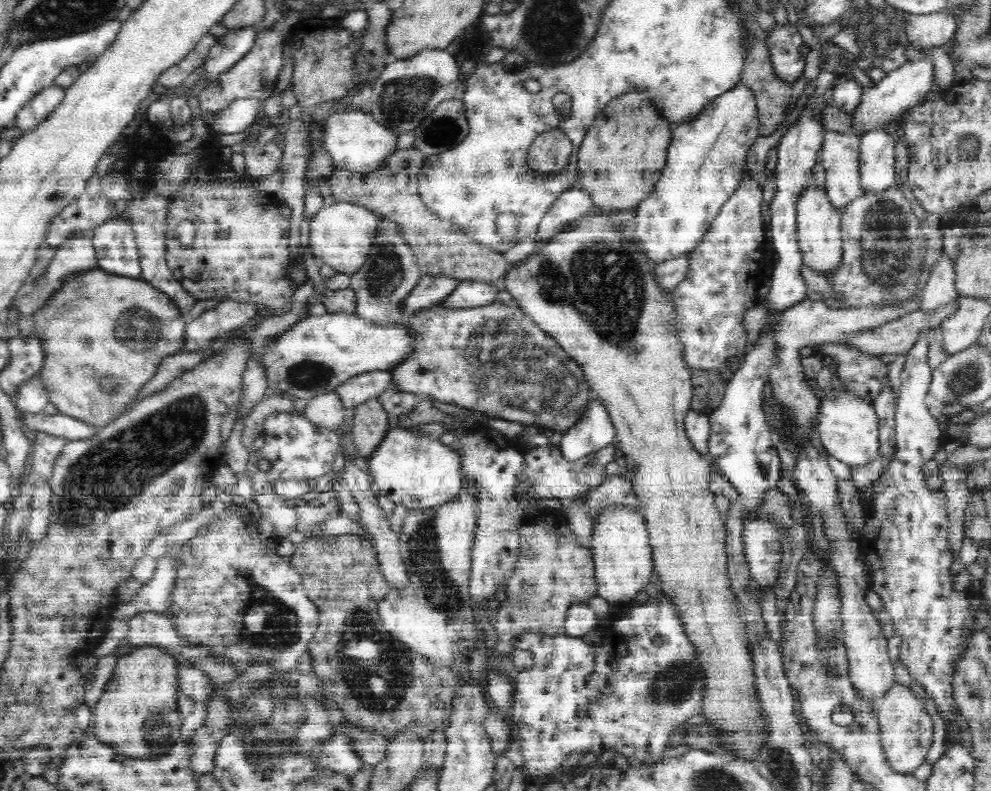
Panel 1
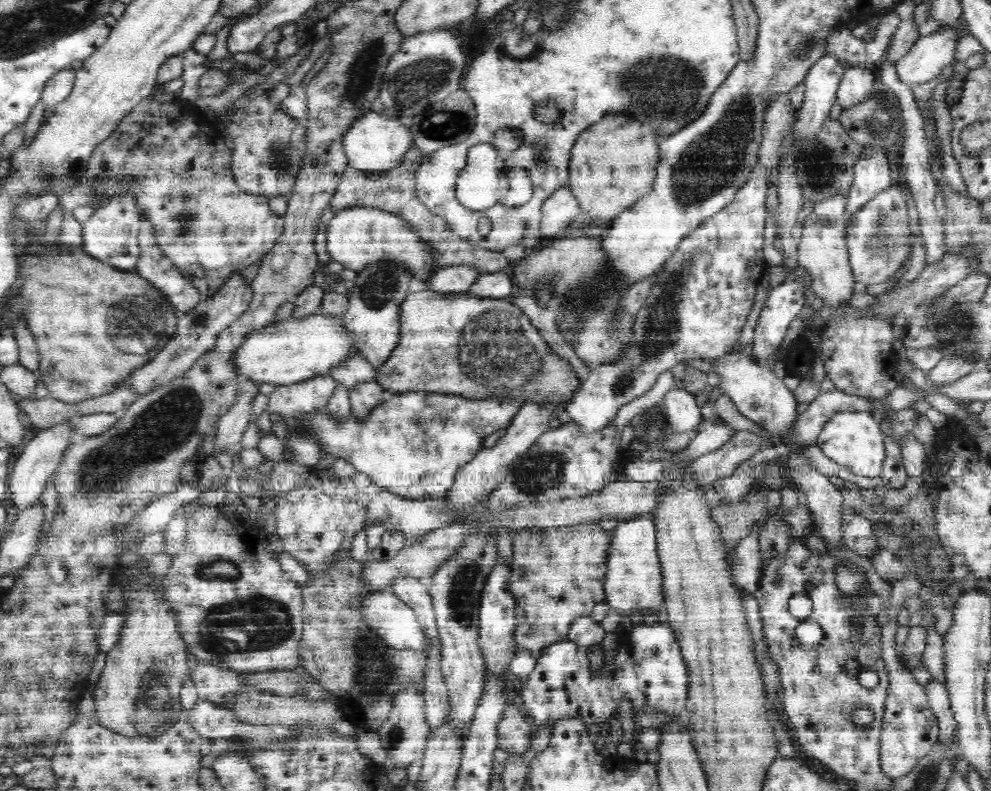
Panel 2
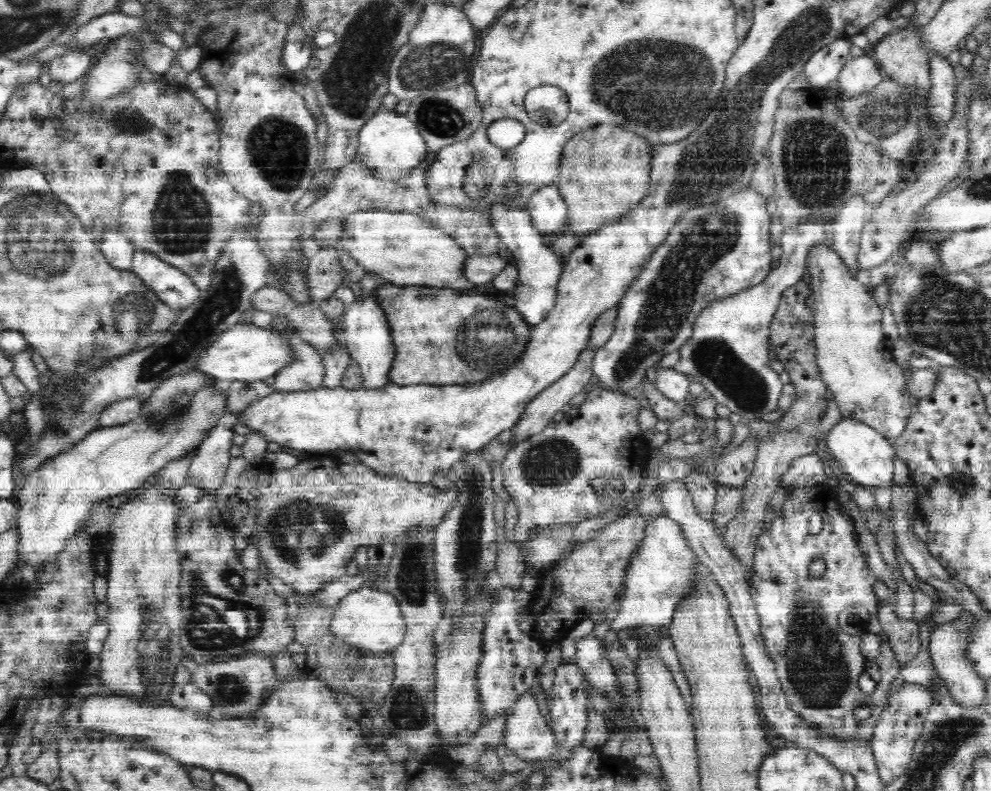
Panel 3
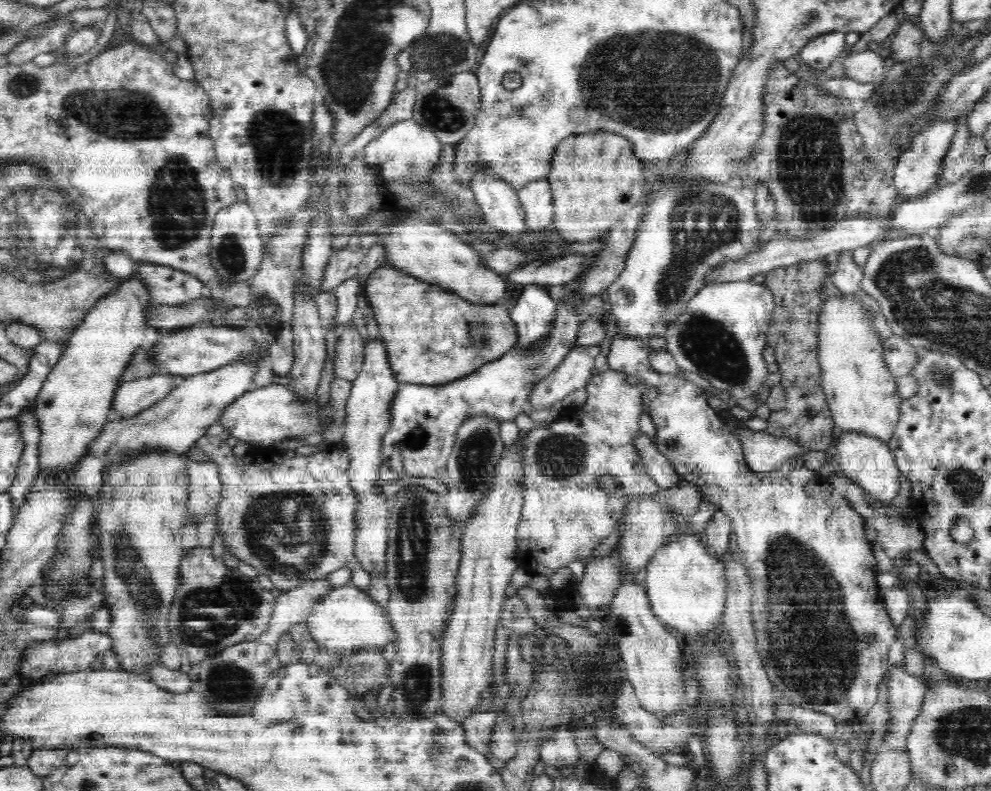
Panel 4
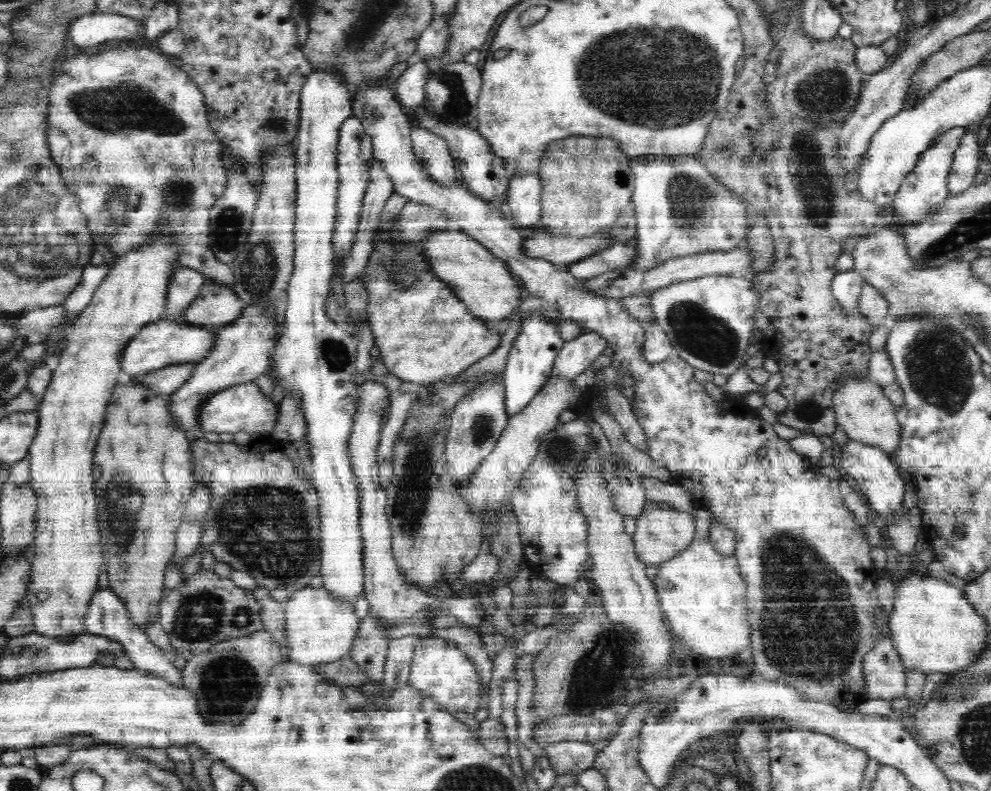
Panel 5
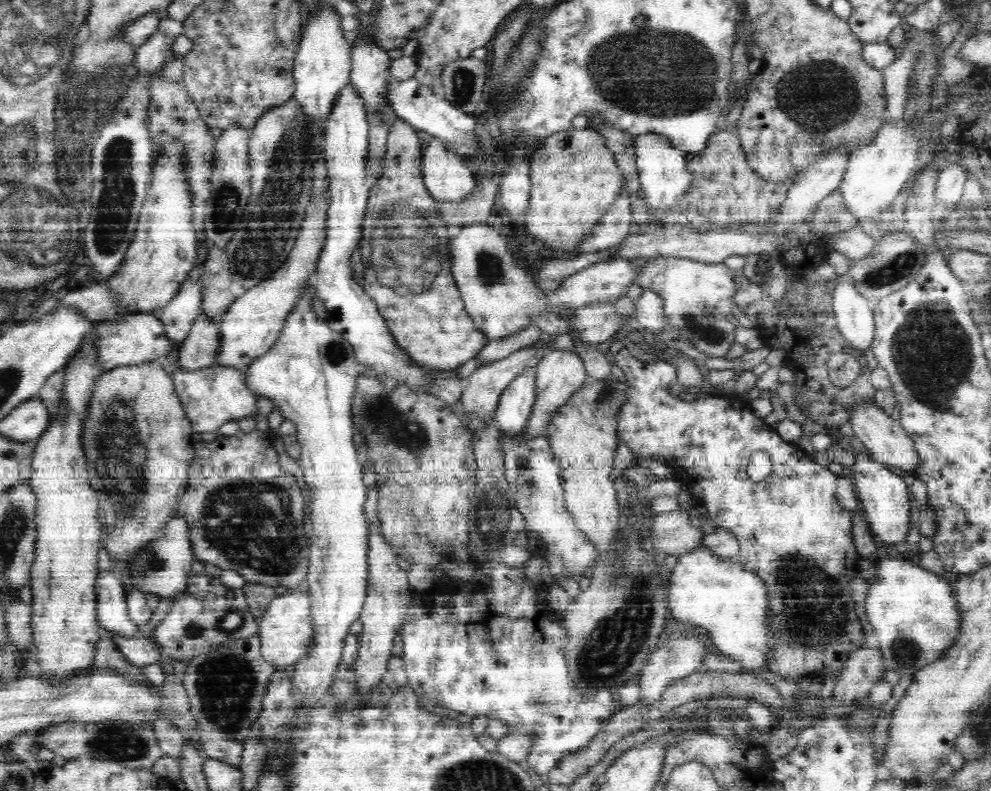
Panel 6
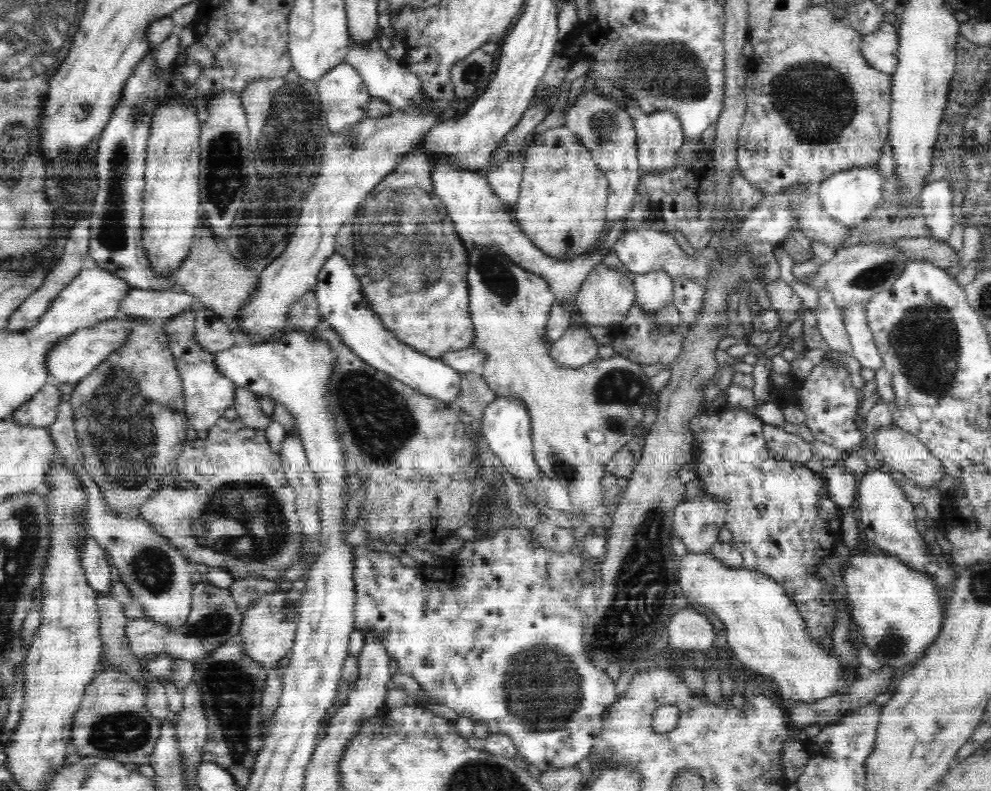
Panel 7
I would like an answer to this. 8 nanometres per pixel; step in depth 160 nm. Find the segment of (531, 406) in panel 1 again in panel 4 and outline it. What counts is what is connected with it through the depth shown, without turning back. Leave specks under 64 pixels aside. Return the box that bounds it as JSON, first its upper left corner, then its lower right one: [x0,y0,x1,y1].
[364,267,518,385]

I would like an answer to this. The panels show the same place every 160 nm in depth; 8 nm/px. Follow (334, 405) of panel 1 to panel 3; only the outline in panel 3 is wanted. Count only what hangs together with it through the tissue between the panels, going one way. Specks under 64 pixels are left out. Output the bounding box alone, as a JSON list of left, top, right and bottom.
[270,314,324,391]

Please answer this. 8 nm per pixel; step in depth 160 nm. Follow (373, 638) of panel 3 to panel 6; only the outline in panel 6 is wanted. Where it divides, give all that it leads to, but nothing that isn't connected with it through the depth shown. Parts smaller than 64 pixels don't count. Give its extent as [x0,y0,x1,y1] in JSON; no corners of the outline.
[258,590,314,670]

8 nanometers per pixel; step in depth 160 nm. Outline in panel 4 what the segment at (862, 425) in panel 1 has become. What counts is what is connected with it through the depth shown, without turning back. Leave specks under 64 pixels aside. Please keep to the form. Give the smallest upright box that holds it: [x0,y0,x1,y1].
[832,431,901,505]

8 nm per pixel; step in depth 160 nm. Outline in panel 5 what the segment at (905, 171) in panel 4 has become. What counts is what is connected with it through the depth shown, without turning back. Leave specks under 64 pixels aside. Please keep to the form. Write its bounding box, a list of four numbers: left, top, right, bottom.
[891,128,966,224]

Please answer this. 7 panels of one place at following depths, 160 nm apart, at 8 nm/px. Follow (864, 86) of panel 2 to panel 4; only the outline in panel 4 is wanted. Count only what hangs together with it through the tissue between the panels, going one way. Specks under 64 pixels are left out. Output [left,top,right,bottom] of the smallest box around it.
[843,49,887,84]

